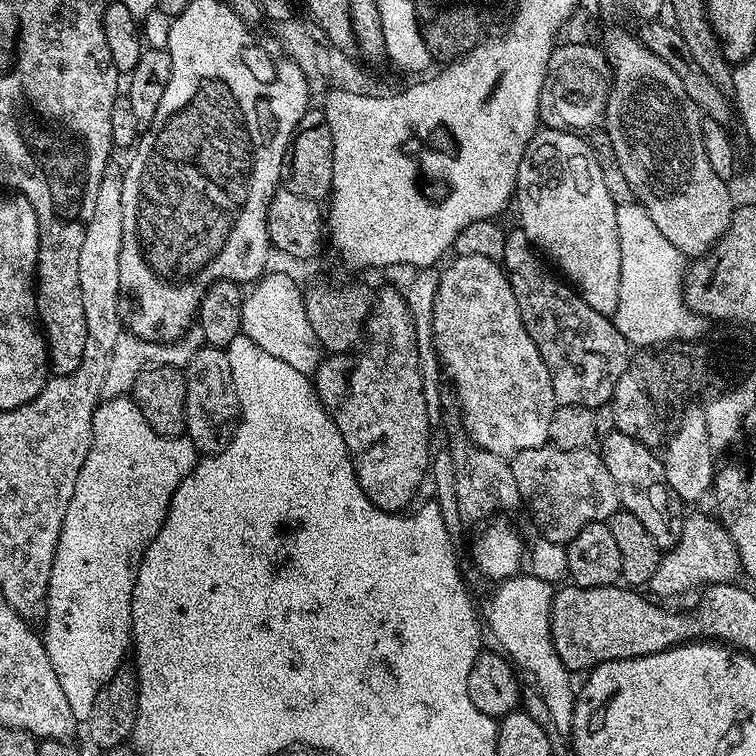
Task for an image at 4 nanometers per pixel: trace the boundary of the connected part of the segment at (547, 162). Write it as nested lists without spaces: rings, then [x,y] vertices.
[[[537,131],[532,141],[526,146],[526,154],[522,154],[514,193],[514,209],[516,208],[517,214],[520,215],[518,227],[527,234],[533,245],[571,281],[576,291],[580,293],[580,297],[586,302],[586,306],[598,310],[598,314],[612,318],[615,317],[618,306],[618,286],[622,274],[622,250],[616,217],[618,200],[610,194],[606,186],[606,178],[602,178],[602,166],[598,166],[598,158],[594,158],[591,143],[575,131],[559,131]]]

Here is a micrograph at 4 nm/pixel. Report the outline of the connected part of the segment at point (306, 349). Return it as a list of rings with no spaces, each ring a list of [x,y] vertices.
[[[269,271],[263,278],[255,281],[252,293],[244,296],[241,326],[243,335],[249,336],[255,344],[262,346],[266,354],[274,354],[281,362],[294,366],[306,377],[311,377],[319,368],[322,349],[310,318],[306,318],[304,292],[284,272]]]

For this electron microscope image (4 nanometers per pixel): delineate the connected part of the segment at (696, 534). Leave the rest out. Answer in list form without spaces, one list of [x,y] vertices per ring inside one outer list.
[[[689,515],[684,522],[682,538],[678,538],[676,545],[661,555],[654,577],[657,597],[680,596],[683,592],[692,591],[695,593],[709,584],[731,584],[741,579],[740,558],[730,534],[719,519],[709,516]]]

